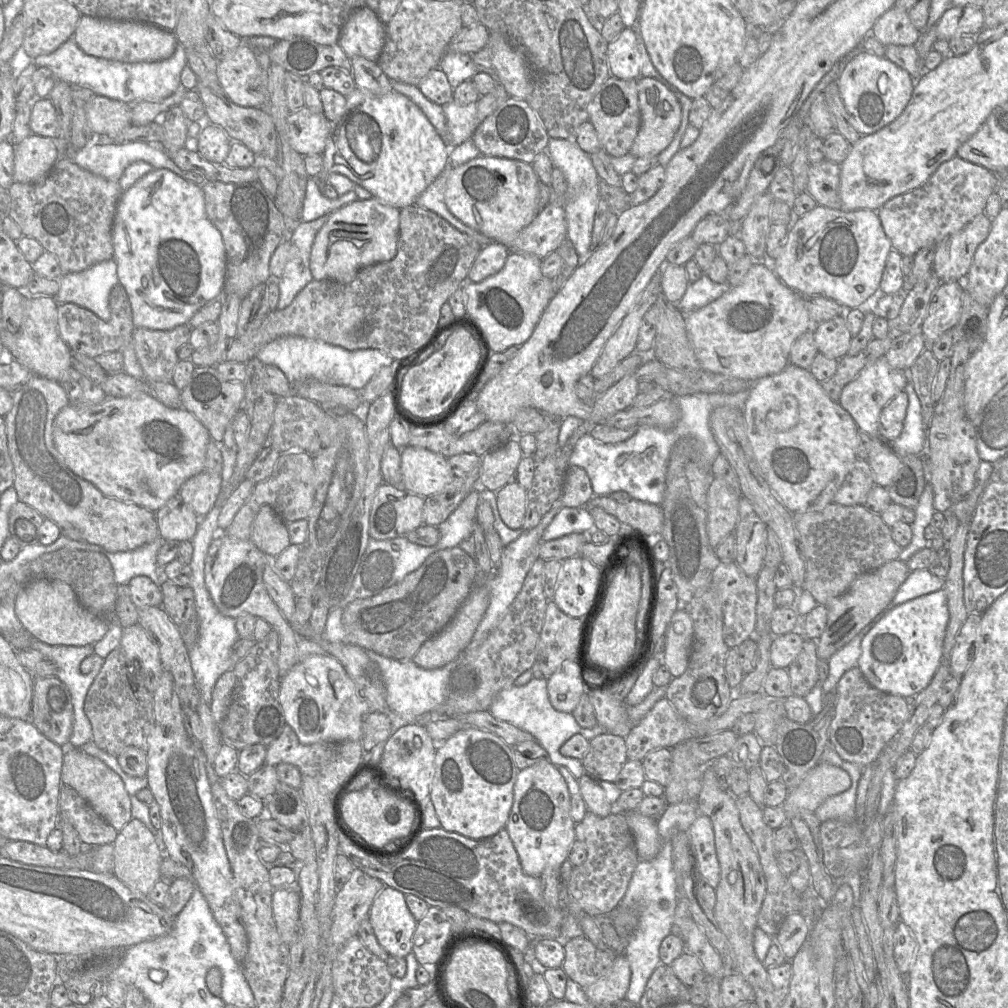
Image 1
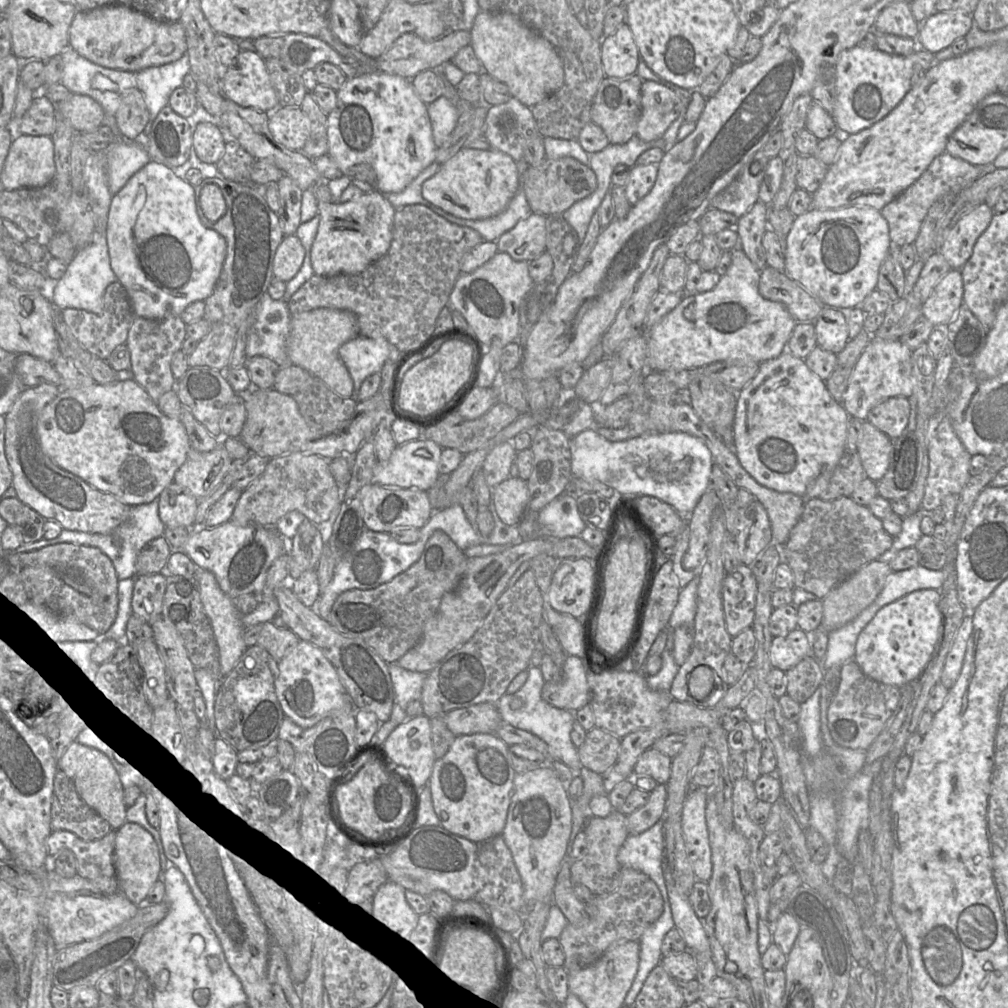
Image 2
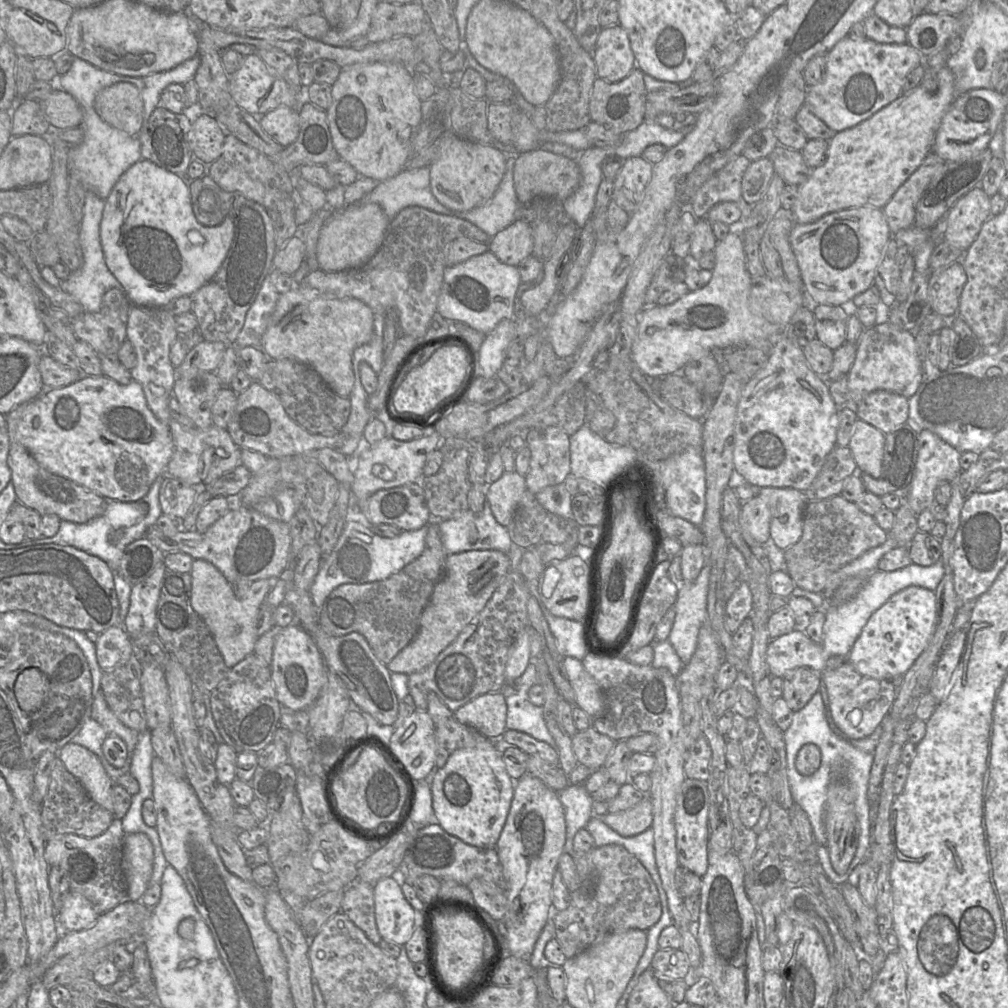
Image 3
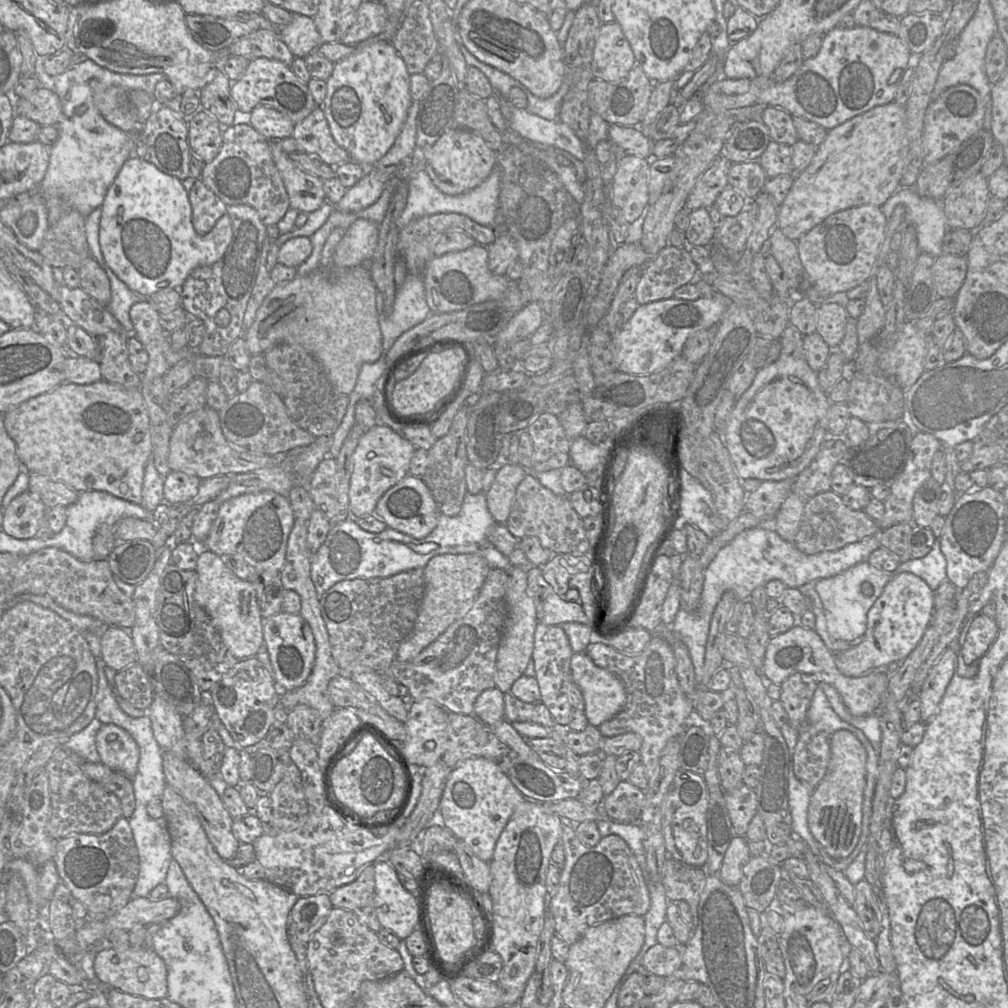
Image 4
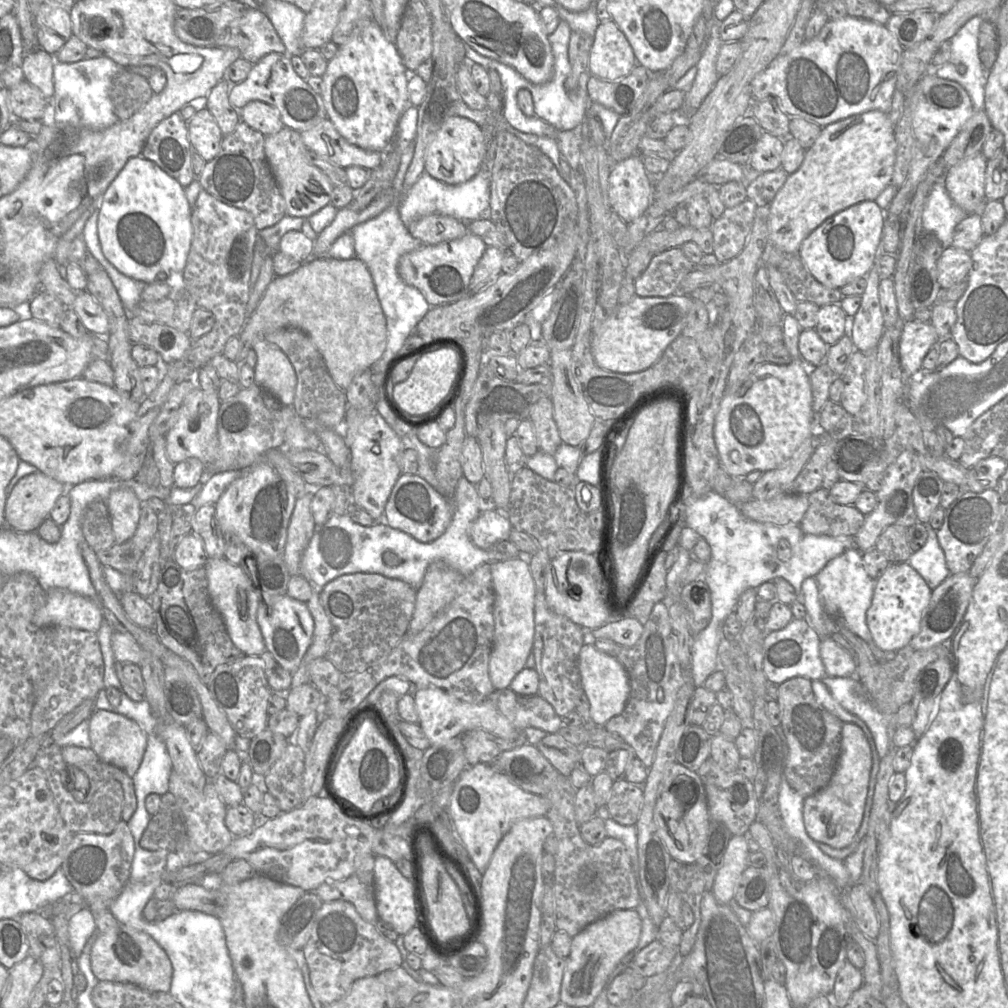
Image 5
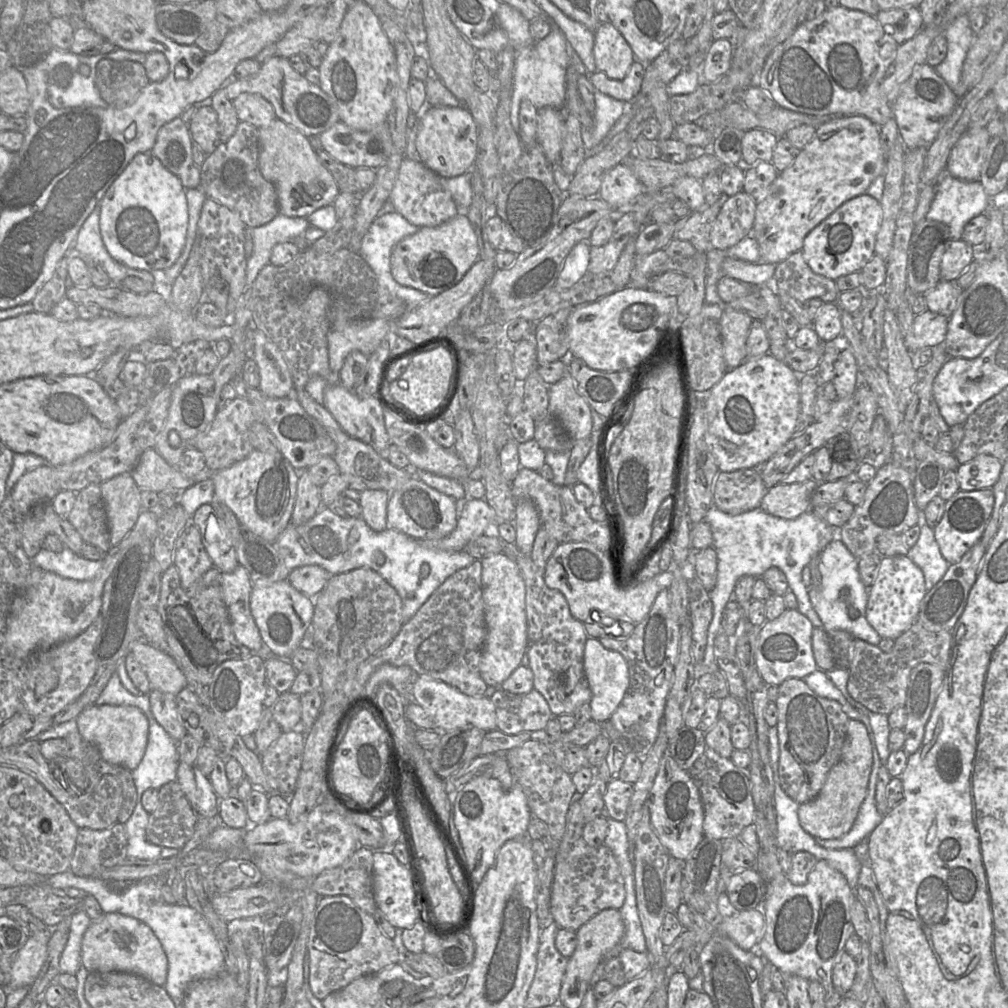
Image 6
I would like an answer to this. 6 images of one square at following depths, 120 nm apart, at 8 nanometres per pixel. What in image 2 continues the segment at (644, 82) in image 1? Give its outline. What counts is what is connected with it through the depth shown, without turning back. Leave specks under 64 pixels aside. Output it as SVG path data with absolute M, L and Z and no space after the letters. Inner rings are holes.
M651 80L641 85L641 113L636 135L645 142L662 139L666 130L680 115L682 100L680 96L666 86Z

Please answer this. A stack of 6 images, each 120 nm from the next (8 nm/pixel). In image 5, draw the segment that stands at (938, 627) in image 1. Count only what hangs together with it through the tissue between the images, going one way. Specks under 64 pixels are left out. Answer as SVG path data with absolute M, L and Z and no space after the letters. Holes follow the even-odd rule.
M907 562L890 563L876 580L872 603L867 610L867 625L873 642L883 651L898 651L909 645L920 631L921 620L932 590L923 577ZM831 635L822 637L819 652L827 676L855 676L857 663L853 653L835 642Z

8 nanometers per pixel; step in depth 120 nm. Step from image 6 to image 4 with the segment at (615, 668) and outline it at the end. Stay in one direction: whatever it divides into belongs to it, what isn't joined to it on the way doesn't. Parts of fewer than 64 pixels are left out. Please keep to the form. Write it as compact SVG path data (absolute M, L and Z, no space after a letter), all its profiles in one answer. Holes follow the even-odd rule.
M585 652L574 653L570 667L573 681L584 698L584 713L589 724L598 728L622 710L626 693L615 674L597 666Z

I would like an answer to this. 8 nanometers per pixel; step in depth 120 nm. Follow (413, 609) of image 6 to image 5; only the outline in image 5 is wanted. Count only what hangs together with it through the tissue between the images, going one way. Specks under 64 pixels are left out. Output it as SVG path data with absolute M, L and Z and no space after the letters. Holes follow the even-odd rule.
M461 477L455 494L450 501L453 505L452 520L446 531L431 542L420 542L409 534L390 527L384 522L371 526L355 523L347 514L333 514L325 524L315 527L314 533L306 547L301 563L301 574L318 589L331 580L356 572L378 573L388 578L402 580L418 589L425 571L430 563L442 561L452 569L466 576L485 563L491 563L491 556L485 549L477 547L471 540L469 529L480 513L487 508L495 508L492 500L483 500L476 485ZM391 551L396 554L398 564L386 565L383 553Z

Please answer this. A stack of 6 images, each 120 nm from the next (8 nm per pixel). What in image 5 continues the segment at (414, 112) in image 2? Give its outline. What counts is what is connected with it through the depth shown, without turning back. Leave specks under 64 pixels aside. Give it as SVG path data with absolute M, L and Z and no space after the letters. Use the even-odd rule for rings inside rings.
M371 20L362 23L348 41L338 46L335 56L328 61L323 74L324 88L322 99L327 118L349 143L365 150L384 152L391 145L401 115L409 104L408 79L411 73L404 66L394 42L383 29Z

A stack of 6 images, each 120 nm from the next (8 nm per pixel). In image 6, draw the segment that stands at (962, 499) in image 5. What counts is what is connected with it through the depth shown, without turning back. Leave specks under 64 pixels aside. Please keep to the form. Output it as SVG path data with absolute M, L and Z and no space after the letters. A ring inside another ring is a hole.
M992 488L974 491L959 490L945 503L941 521L934 527L935 539L944 559L950 564L958 563L963 555L982 538L994 506Z

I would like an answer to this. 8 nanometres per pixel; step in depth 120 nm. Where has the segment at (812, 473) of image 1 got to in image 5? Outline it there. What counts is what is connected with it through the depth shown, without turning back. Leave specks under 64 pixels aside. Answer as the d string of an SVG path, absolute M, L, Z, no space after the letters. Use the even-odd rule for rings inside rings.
M786 314L782 321L782 330L784 345L792 357L791 363L778 365L765 361L735 391L727 391L726 384L726 392L715 418L714 439L720 465L732 477L745 478L755 470L766 472L779 467L814 433L816 415L812 408L813 394L809 368L799 351L799 338L803 329L792 314Z

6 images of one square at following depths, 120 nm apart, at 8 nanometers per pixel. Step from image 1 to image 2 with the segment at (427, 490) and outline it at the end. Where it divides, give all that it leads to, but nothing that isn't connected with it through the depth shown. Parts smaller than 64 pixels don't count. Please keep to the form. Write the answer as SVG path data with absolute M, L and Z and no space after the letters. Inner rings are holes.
M421 438L397 445L386 462L377 462L371 484L429 490L438 480L442 447Z

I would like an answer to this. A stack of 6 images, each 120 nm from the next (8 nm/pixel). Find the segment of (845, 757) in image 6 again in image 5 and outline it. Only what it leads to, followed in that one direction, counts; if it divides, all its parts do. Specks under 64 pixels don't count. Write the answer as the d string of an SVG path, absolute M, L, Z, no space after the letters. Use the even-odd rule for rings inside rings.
M844 723L837 766L830 782L803 804L803 820L807 834L815 841L836 849L848 846L855 837L864 813L872 754L863 731L852 723Z

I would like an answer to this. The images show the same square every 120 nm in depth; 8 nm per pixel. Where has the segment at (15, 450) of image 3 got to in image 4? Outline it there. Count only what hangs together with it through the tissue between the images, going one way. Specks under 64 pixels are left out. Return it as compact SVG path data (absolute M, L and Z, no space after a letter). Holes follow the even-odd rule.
M29 474L28 491L44 503L47 509L74 503L79 492L62 482L56 482L41 474Z

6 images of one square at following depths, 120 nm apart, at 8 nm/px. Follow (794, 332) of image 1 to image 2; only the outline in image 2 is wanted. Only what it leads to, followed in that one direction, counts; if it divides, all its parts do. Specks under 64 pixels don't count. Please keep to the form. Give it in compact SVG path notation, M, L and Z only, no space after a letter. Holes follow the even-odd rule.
M739 245L731 250L731 257L732 261L727 272L721 276L712 290L684 294L684 298L676 308L646 331L647 370L664 372L693 369L727 360L751 360L762 363L780 356L787 349L797 321L783 304L765 299L759 293L760 270Z

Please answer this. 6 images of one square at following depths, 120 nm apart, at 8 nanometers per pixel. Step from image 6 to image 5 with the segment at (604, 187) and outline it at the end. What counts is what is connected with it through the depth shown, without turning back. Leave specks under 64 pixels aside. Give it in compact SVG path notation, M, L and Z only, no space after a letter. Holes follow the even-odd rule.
M640 154L615 164L608 183L612 211L629 224L643 215L653 200L655 183L645 170Z

